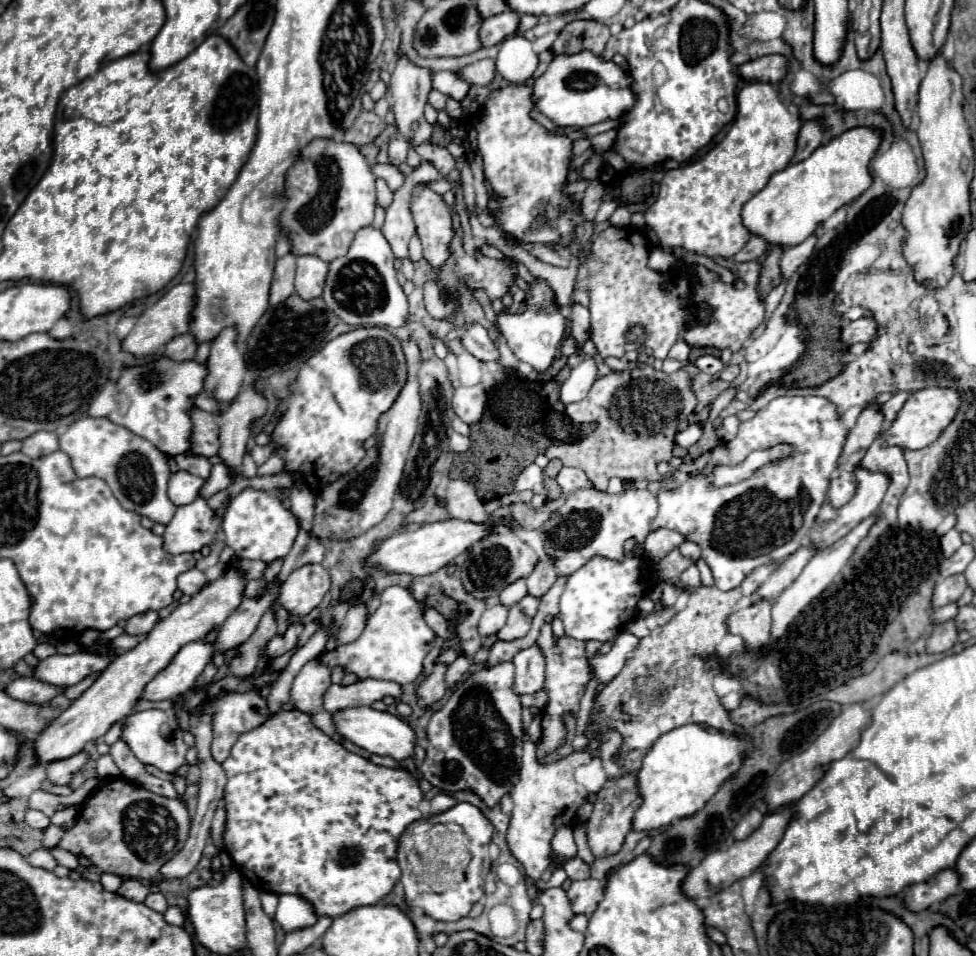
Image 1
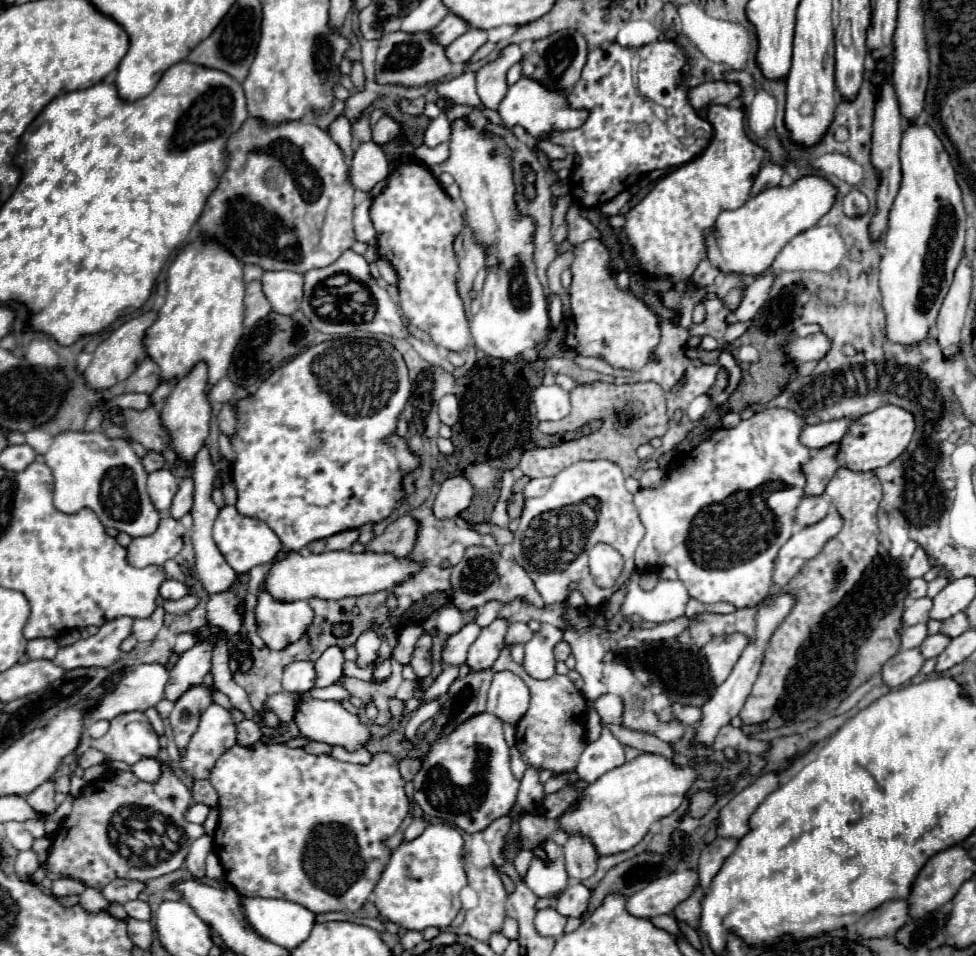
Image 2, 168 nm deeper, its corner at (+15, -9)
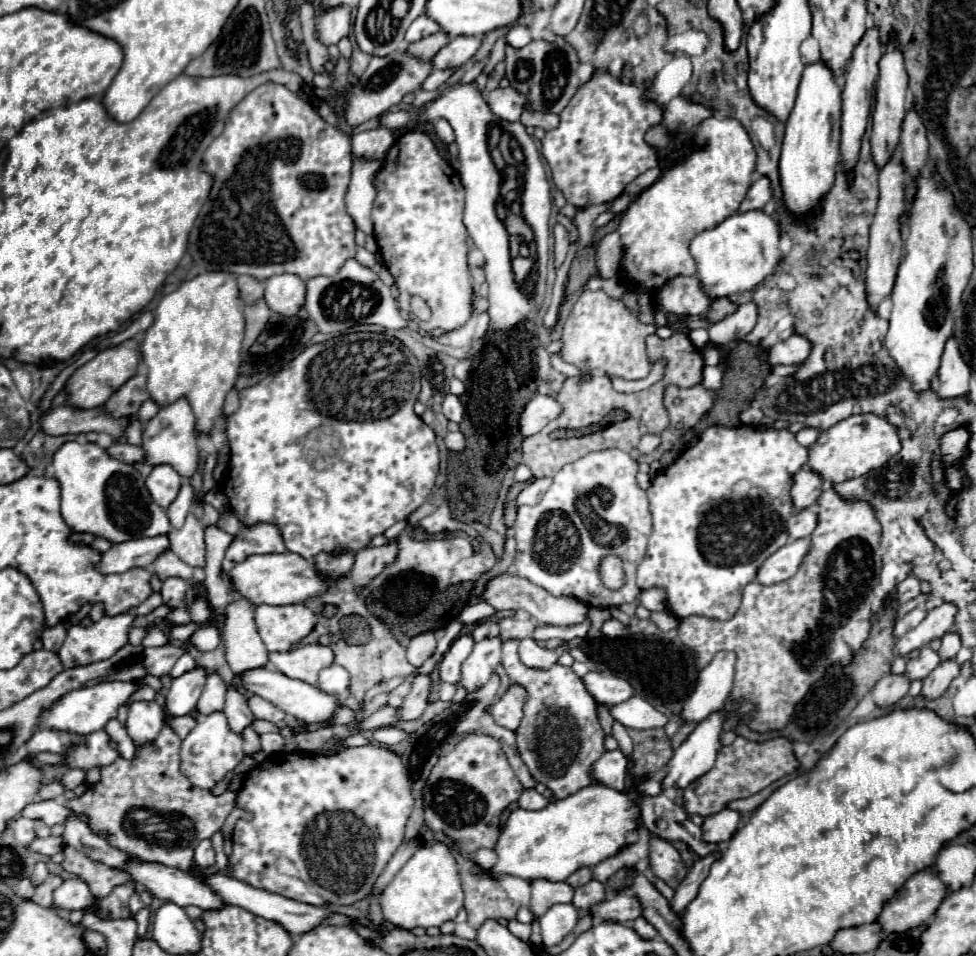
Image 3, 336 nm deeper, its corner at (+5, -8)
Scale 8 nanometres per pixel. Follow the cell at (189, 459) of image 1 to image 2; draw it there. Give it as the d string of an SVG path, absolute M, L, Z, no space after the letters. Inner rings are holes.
M148 452L148 456L142 458L142 462L144 462L144 468L148 472L156 472L156 470L162 470L164 468L166 458L162 454L158 454L158 452Z

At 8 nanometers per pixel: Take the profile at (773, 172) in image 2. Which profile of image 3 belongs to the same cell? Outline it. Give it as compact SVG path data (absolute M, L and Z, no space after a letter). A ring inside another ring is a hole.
M758 177L758 181L752 181L744 201L740 203L738 213L746 213L746 211L754 211L754 209L762 209L772 197L772 189L770 189L770 181Z

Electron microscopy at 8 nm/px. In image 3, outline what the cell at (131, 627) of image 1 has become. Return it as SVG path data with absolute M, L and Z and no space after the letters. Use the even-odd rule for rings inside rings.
M120 613L114 617L104 615L100 621L84 627L72 625L62 645L62 665L78 667L108 659L128 643L128 629L134 617Z

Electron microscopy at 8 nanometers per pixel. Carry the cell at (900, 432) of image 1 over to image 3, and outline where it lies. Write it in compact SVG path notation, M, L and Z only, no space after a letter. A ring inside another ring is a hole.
M850 415L820 433L818 441L808 447L808 461L804 463L804 467L818 473L822 481L842 483L846 479L862 477L870 473L874 467L882 467L898 451L898 431L894 431L894 427L886 423L886 419L878 415Z

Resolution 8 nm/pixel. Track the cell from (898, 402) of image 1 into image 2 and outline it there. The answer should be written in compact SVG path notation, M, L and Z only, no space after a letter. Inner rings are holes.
M842 418L842 420L832 420L832 422L822 422L818 426L806 426L800 440L808 448L824 448L832 442L842 440L844 434L848 434L850 426L856 422L856 418Z

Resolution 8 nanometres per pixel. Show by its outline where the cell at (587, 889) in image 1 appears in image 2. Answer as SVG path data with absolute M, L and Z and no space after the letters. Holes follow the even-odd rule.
M572 882L564 890L564 894L560 896L560 900L556 904L556 910L562 916L582 916L584 910L588 908L590 896L592 896L592 892L586 886L582 886L580 882Z

